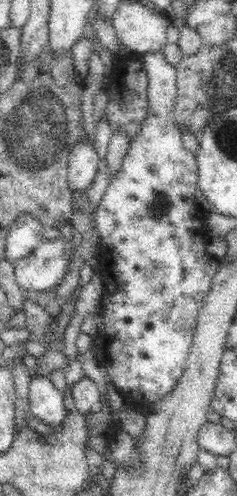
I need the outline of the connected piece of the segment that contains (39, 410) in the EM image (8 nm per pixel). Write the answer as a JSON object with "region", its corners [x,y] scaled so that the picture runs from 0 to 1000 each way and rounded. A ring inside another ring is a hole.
{"region":[[[148,756],[122,772],[127,833],[203,857],[245,859],[274,841],[274,790],[215,770],[215,756]]]}

